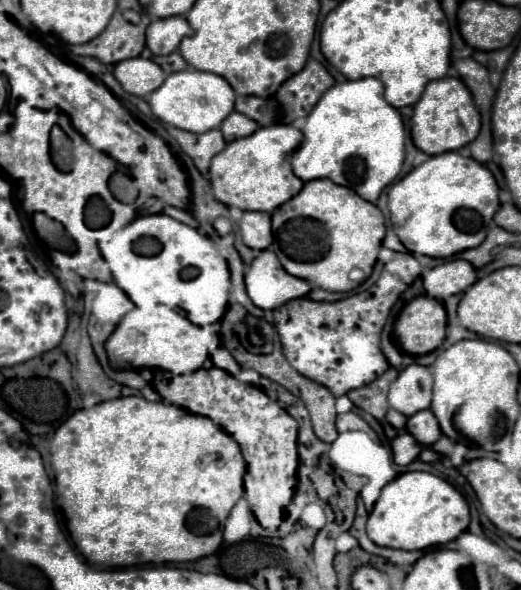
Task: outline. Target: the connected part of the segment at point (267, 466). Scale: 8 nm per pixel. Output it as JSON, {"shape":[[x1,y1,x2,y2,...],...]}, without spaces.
{"shape":[[202,367,194,373,176,377,166,377,164,371,156,371,152,385,166,401,184,407,190,413,212,419,216,425,224,427,224,431,234,437,246,461,244,493,250,503,250,509,264,529,278,529,288,517,288,503,292,501,296,491,296,421,260,387,246,385,216,367]]}

